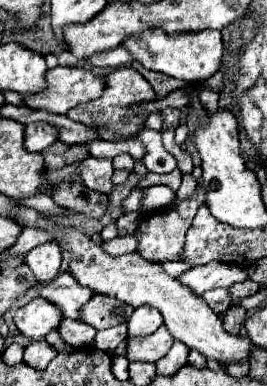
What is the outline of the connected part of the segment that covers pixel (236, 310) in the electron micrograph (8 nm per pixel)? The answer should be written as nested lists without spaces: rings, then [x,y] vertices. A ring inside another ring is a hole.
[[[232,305],[230,311],[226,313],[226,319],[224,319],[224,329],[230,331],[232,335],[238,335],[240,333],[240,327],[246,319],[246,309],[238,307],[238,305]]]

